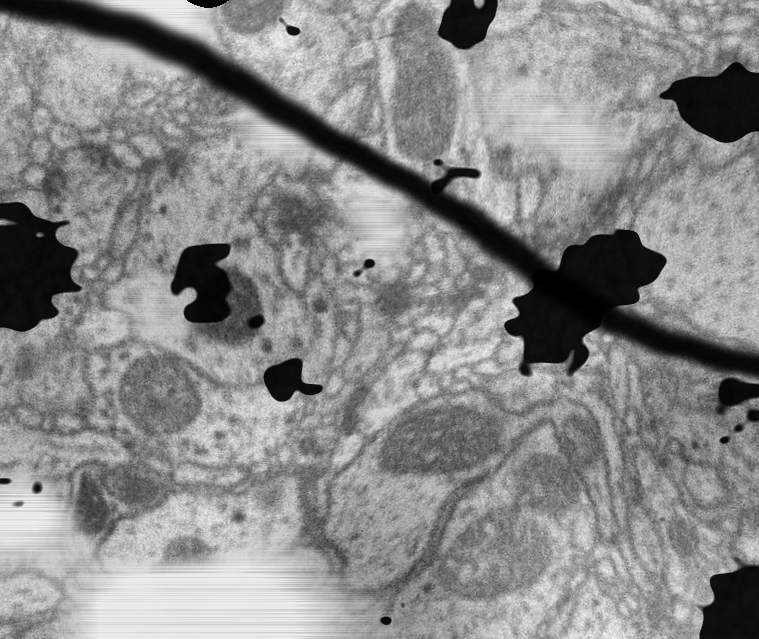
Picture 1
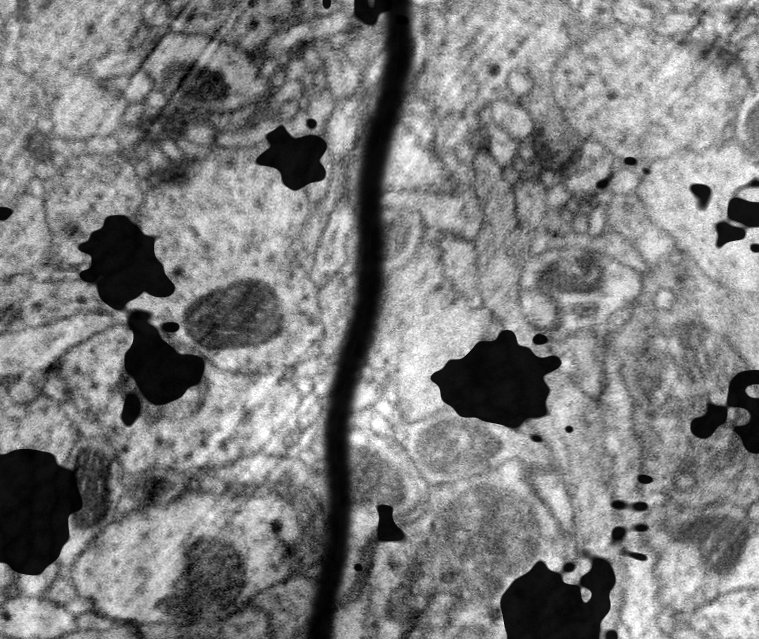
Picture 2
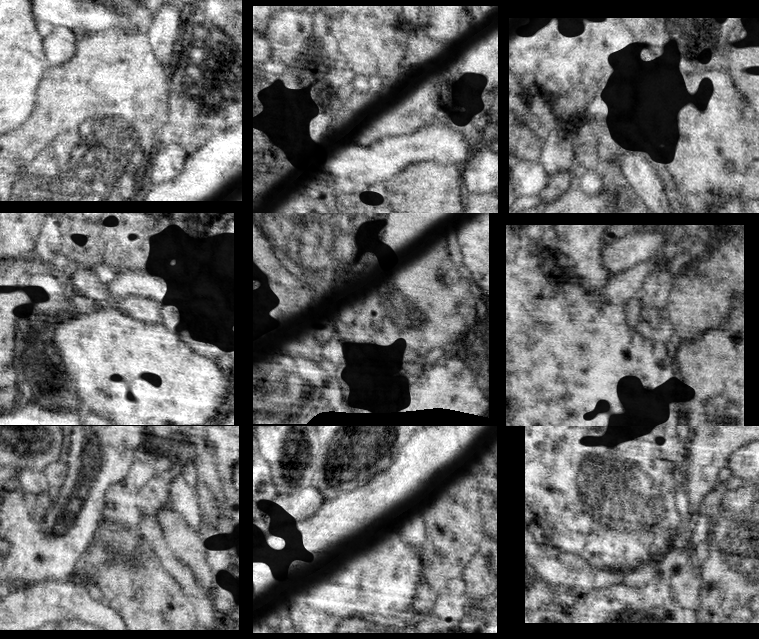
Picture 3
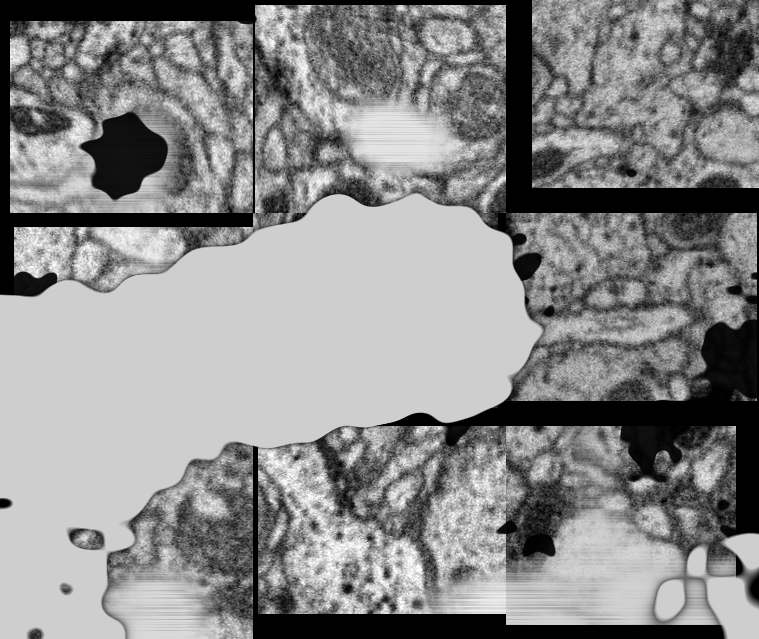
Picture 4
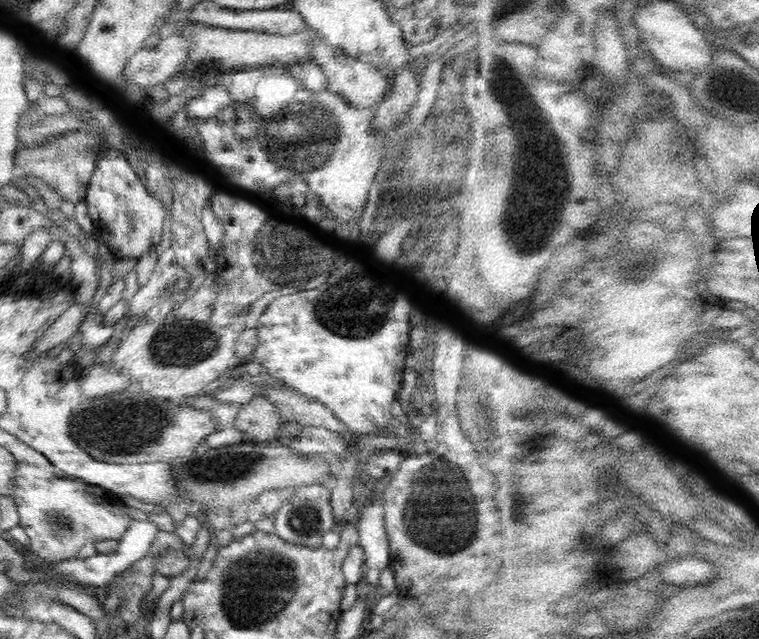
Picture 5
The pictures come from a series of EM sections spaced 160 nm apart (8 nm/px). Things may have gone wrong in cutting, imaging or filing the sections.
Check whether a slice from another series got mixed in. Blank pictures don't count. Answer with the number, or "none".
5

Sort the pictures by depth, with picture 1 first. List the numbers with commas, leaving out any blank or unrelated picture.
1, 2, 4, 3

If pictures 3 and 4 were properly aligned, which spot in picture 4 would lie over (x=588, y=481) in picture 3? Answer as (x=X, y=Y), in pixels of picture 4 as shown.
(x=314, y=32)

